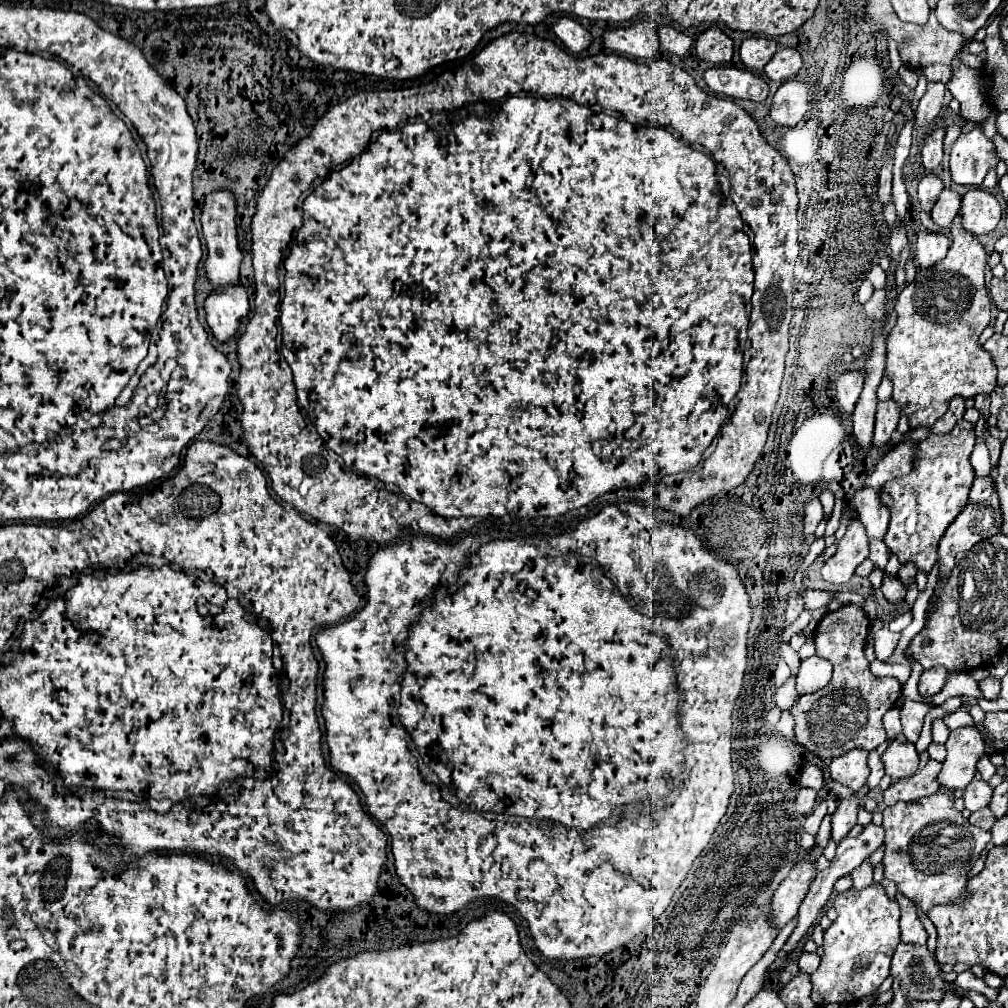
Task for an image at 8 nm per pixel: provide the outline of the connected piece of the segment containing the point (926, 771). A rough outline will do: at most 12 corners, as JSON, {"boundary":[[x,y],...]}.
{"boundary":[[928,761],[884,791],[884,803],[918,801],[938,791],[942,765]]}

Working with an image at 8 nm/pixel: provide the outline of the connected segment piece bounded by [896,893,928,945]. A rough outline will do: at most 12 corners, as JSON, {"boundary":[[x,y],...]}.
{"boundary":[[896,895],[902,917],[902,941],[922,943],[928,939],[914,903]]}

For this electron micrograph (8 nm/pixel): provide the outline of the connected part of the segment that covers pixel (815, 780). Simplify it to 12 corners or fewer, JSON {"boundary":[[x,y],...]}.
{"boundary":[[806,765],[800,775],[800,785],[820,791],[824,773],[816,765]]}

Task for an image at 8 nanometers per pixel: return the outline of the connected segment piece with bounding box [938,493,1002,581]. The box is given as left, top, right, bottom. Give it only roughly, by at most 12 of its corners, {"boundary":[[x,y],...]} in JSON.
{"boundary":[[996,493],[968,503],[938,545],[940,579],[954,557],[998,535],[1002,511]]}

